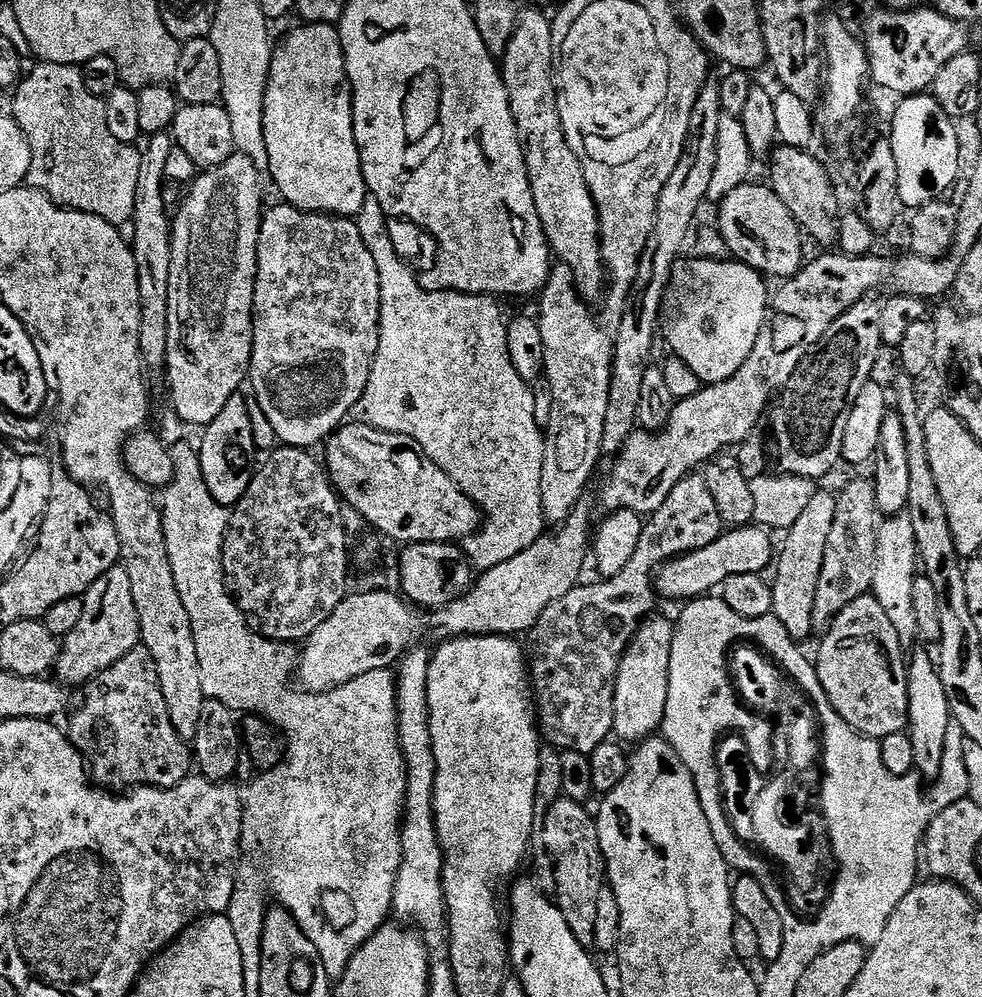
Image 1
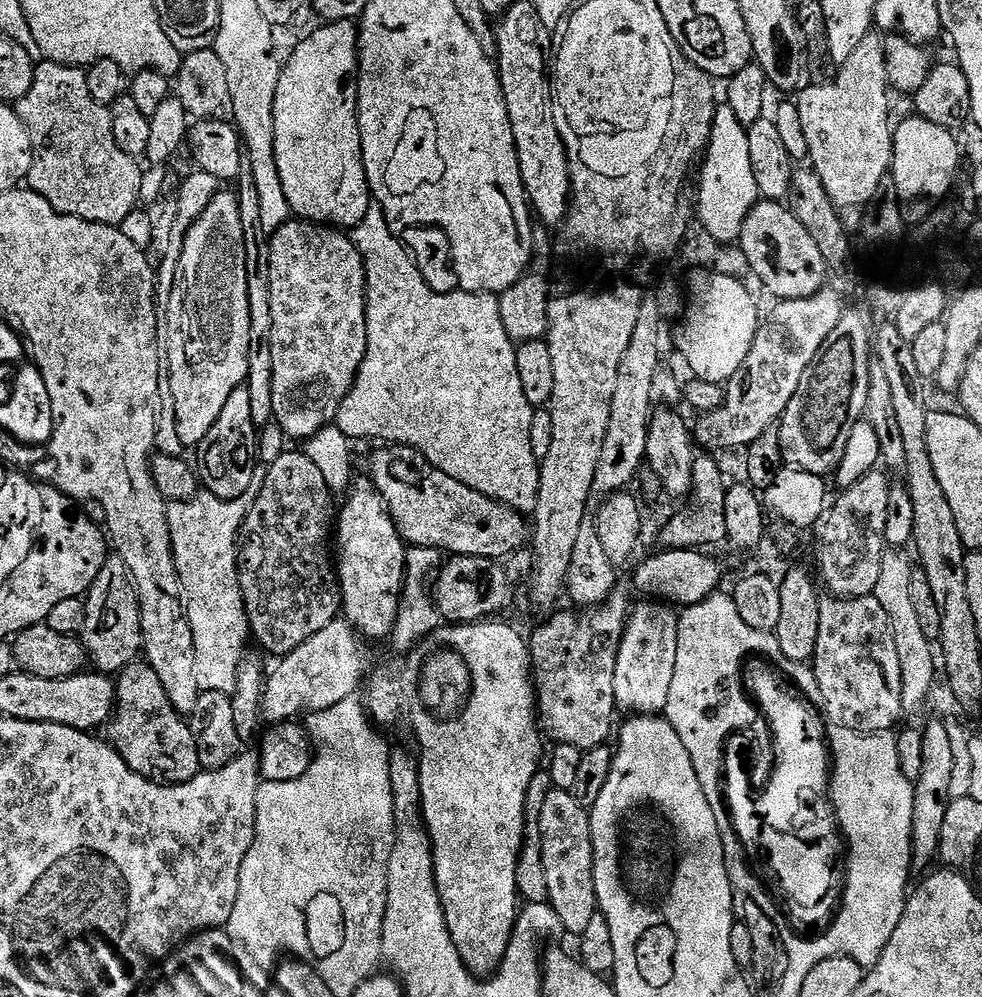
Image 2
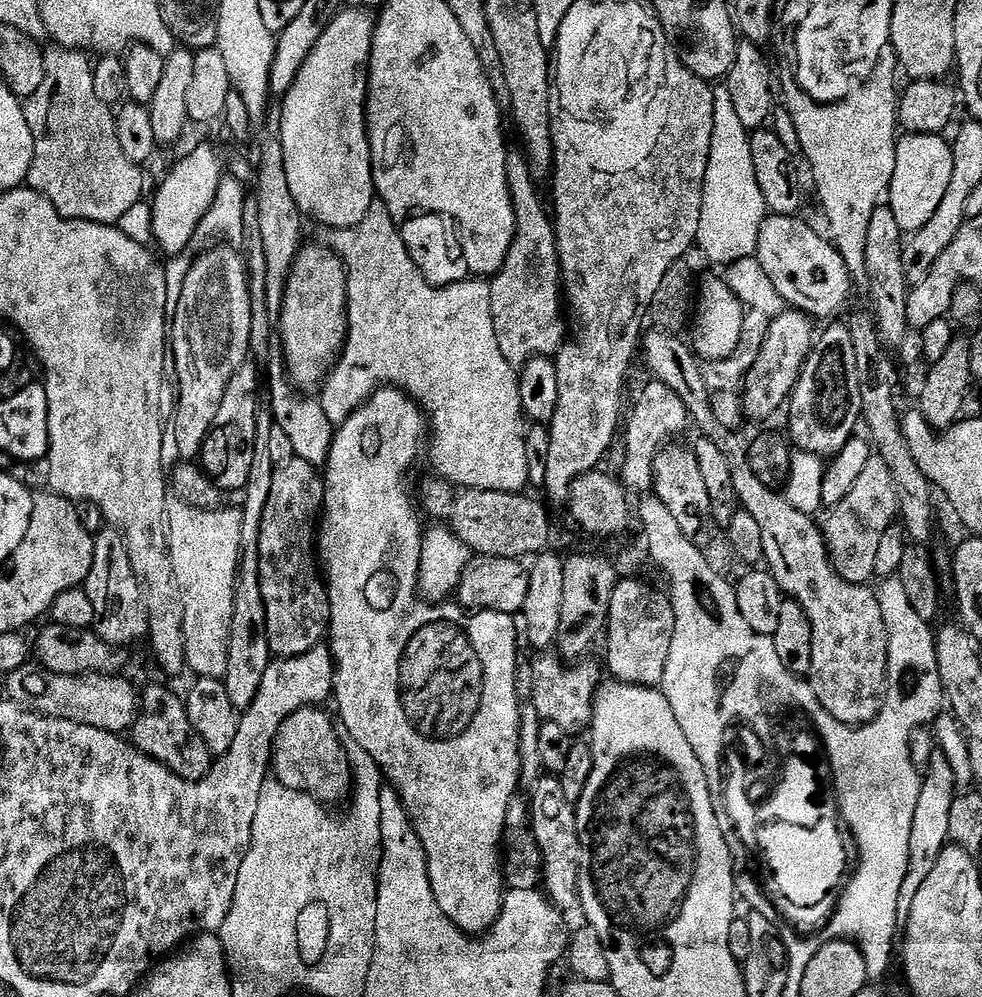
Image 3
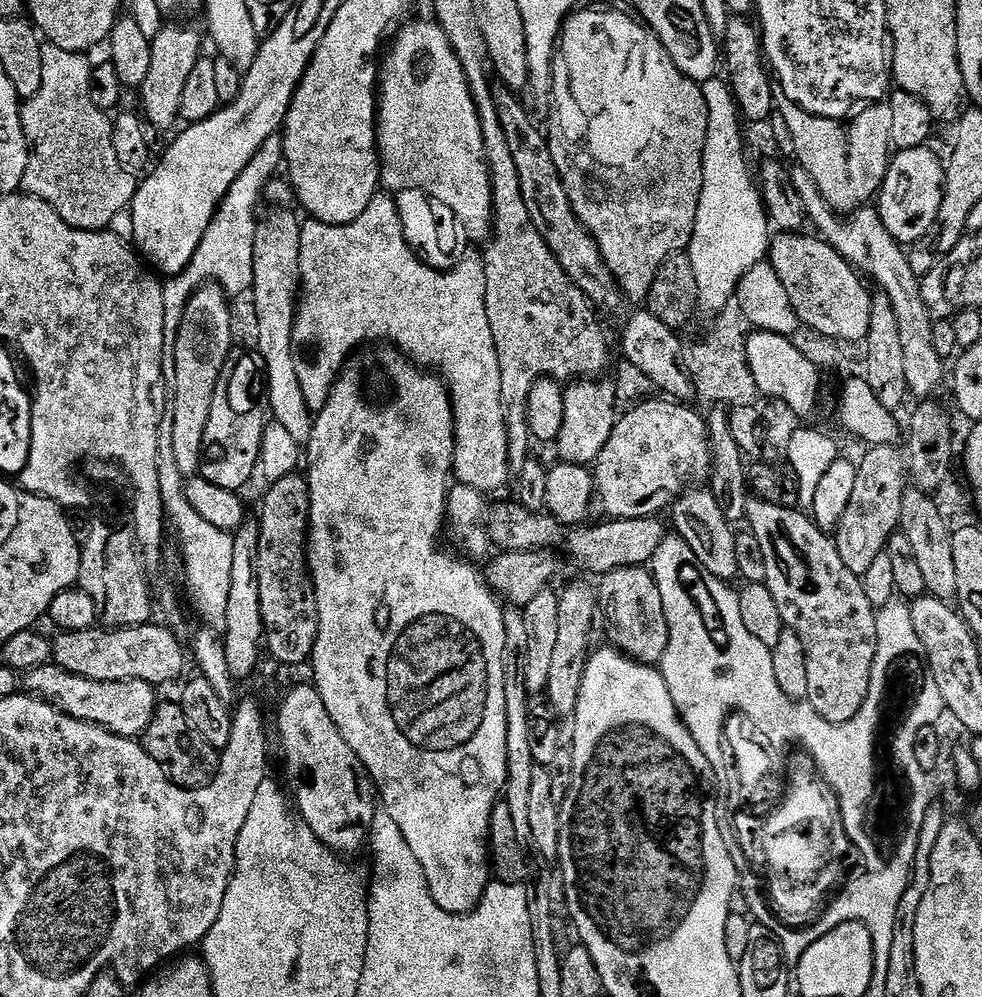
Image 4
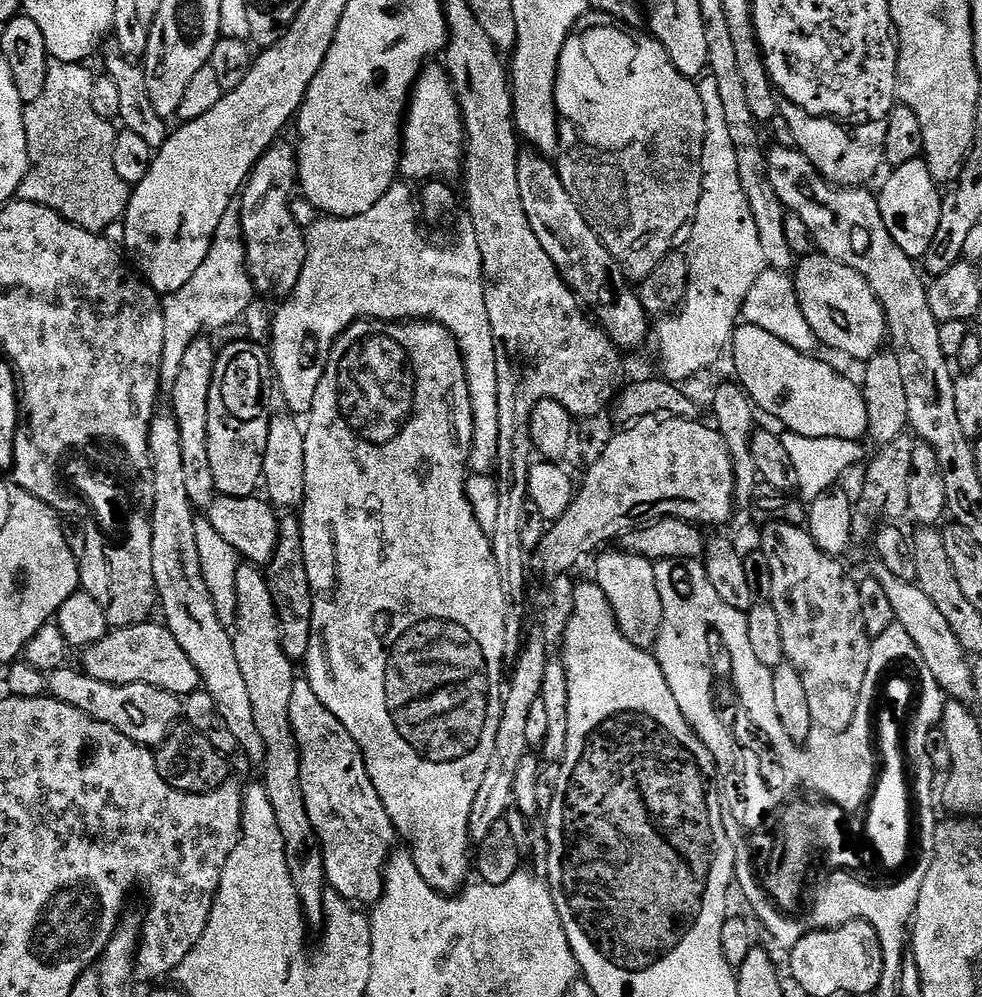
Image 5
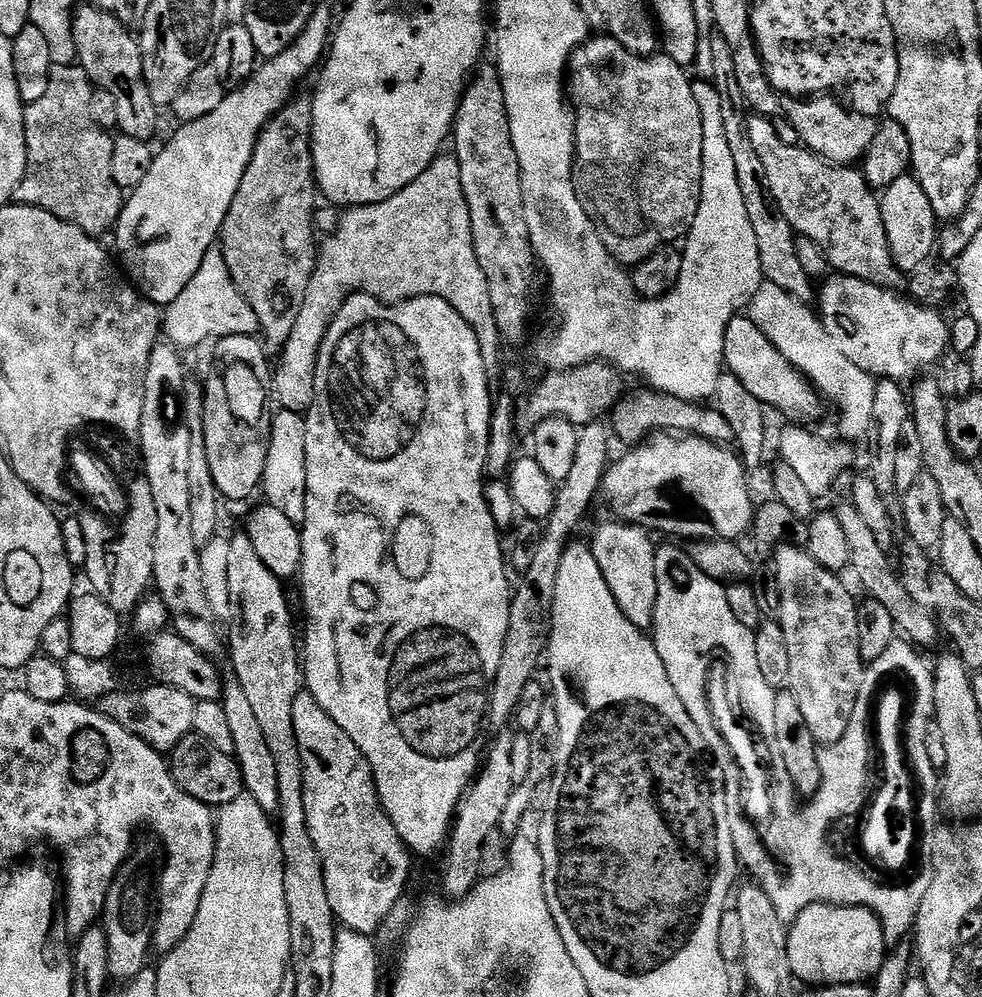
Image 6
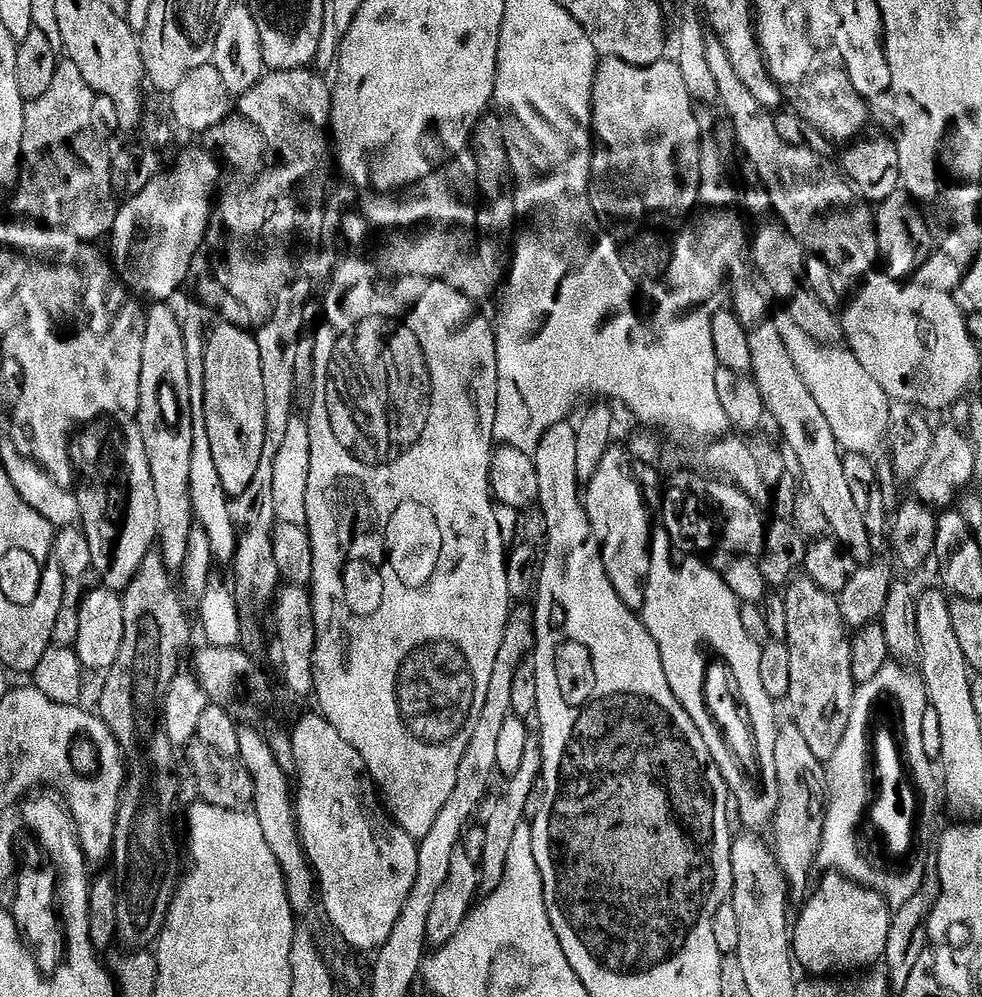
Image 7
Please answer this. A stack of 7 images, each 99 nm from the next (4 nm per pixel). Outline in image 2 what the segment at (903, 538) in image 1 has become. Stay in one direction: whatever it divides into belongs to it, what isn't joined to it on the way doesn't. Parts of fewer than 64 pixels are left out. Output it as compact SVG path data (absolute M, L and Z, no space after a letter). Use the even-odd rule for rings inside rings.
M904 550L885 551L882 558L882 571L878 573L878 586L875 598L882 602L882 610L890 617L890 626L896 632L898 658L902 666L902 698L905 709L916 708L928 696L932 688L932 679L936 676L936 668L932 665L933 645L922 634L918 626L918 614L914 610L914 602L910 599L910 578L914 564L908 561L909 553Z

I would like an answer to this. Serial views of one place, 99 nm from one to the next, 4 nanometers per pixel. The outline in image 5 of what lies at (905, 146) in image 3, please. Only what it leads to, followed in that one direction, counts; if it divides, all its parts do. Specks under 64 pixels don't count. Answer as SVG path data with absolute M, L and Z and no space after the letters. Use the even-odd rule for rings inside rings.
M917 158L897 164L891 169L884 189L878 192L882 222L886 222L886 230L890 230L890 238L902 246L902 250L912 260L919 261L930 250L930 242L934 242L934 234L938 234L938 218L942 218L941 185L930 174L928 163Z

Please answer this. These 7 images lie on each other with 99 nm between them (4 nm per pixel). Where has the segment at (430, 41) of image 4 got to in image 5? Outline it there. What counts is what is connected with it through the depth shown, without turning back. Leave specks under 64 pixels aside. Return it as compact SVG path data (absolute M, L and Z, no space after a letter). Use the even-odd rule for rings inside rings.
M436 62L429 63L412 85L408 111L402 125L399 175L408 182L459 177L464 162L464 146L464 119L452 80L441 65L439 68Z

